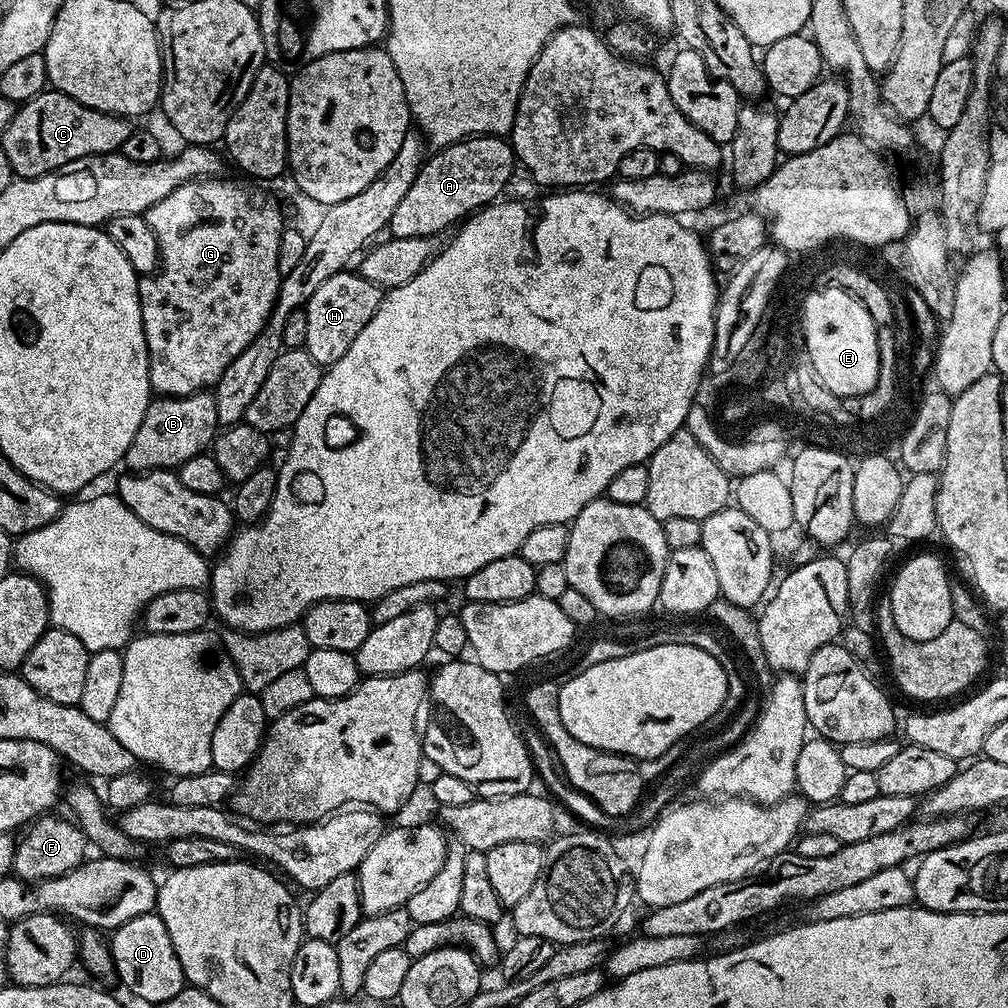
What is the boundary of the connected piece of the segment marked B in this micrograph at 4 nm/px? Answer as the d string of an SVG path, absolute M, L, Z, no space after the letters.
M211 391L189 396L160 396L149 403L142 426L138 426L138 434L134 434L134 442L130 442L126 450L123 467L134 472L179 469L182 462L213 447L220 427L216 398Z

